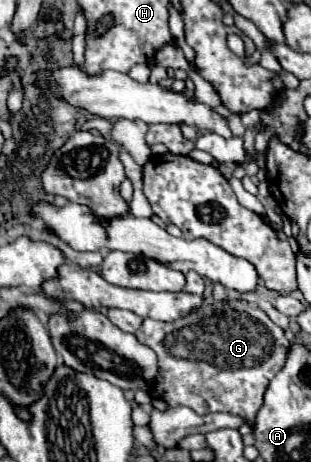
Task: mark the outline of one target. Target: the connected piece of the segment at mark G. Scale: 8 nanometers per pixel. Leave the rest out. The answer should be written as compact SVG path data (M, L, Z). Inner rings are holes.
M241 299L211 305L203 301L203 307L193 313L169 323L145 319L135 331L135 337L159 357L161 399L171 407L185 405L199 415L225 411L255 423L263 389L287 359L291 343L285 331Z

